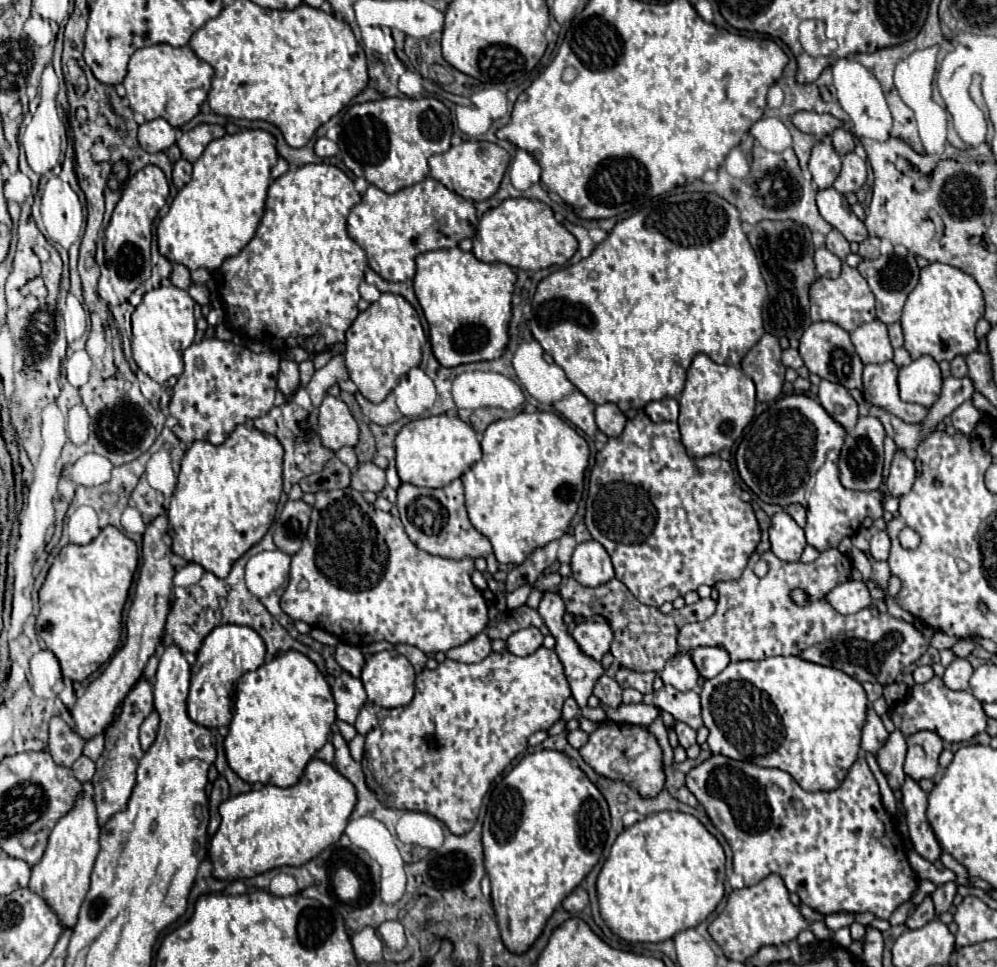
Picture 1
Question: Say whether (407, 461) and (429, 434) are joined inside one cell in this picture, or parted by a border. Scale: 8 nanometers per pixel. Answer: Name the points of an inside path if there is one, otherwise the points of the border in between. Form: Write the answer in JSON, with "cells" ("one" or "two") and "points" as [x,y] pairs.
{"cells":"one","points":[[421,448]]}

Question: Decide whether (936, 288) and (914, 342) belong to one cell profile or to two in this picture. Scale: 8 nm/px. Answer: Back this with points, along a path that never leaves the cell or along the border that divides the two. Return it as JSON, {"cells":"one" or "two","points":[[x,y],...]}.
{"cells":"one","points":[[913,341]]}

